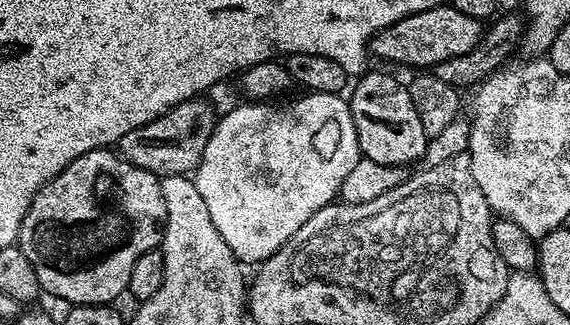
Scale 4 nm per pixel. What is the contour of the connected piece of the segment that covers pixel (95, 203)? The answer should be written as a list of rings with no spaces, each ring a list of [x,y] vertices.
[[[96,148],[71,162],[51,182],[47,182],[33,195],[31,206],[21,223],[19,233],[19,247],[23,254],[27,254],[27,262],[35,270],[35,278],[39,278],[42,293],[50,292],[53,296],[58,296],[61,300],[66,300],[66,305],[76,306],[78,304],[107,304],[112,305],[116,296],[125,296],[129,283],[131,282],[131,270],[135,270],[135,262],[143,254],[160,249],[161,240],[165,236],[165,223],[167,222],[167,202],[161,189],[161,181],[156,174],[143,170],[131,162],[127,162],[116,151],[109,148]]]

